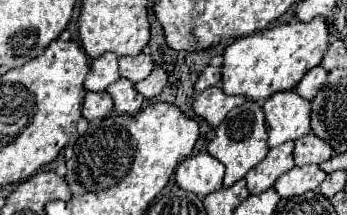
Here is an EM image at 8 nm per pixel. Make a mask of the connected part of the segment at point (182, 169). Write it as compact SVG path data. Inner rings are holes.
M208 152L188 156L184 162L178 164L174 172L176 184L186 192L198 194L200 198L220 190L222 176L224 176L224 164L212 158Z

